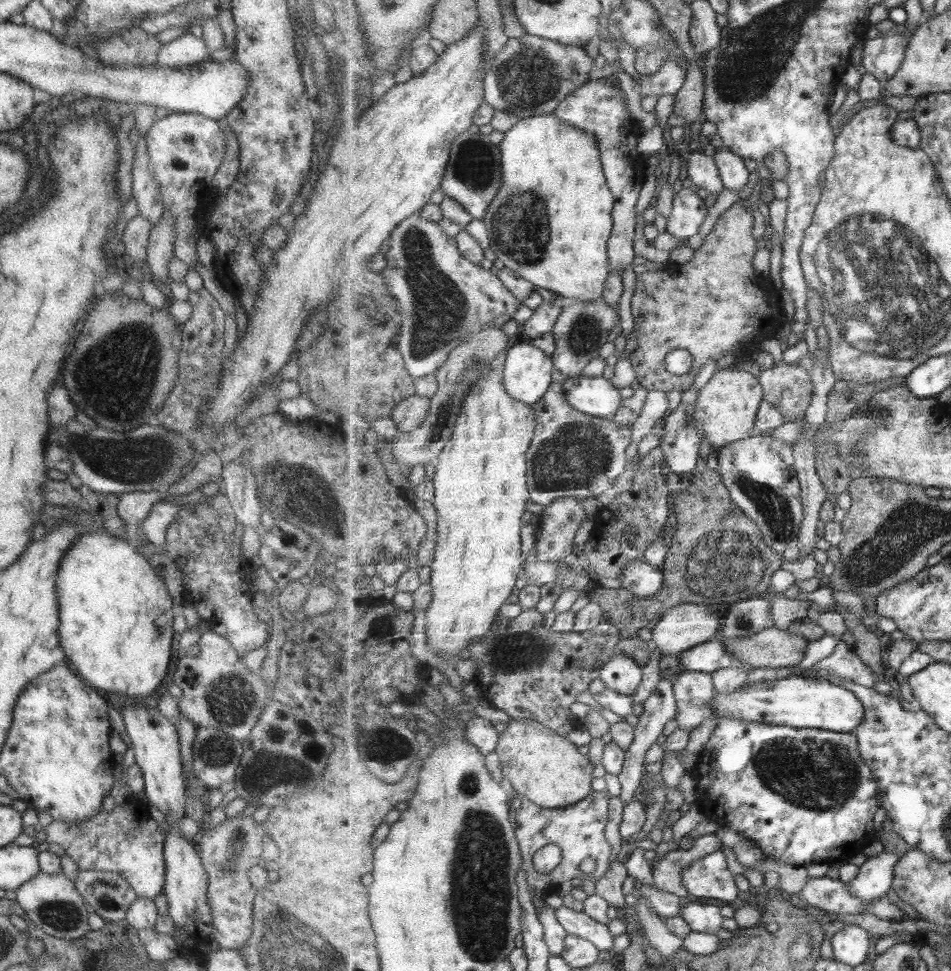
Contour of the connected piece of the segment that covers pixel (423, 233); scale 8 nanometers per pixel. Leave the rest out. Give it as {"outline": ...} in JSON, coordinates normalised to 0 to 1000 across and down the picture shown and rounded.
{"outline":[[[444,216],[415,234],[397,275],[405,284],[410,303],[419,313],[423,336],[419,346],[419,357],[427,373],[429,384],[436,392],[460,384],[470,374],[472,365],[496,344],[506,342],[525,325],[535,325],[538,329],[548,317],[548,313],[551,313],[551,309],[543,306],[523,282],[489,265],[479,244],[472,243],[460,228],[449,227],[444,221]]]}

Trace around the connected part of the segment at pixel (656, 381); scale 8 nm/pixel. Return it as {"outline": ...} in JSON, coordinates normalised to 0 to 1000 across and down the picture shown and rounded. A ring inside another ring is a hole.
{"outline":[[[775,207],[771,211],[769,211],[763,217],[761,217],[754,226],[752,232],[750,233],[749,238],[741,243],[741,246],[738,249],[738,252],[731,257],[732,261],[730,265],[722,270],[722,272],[714,273],[714,278],[712,280],[699,280],[698,278],[691,279],[678,279],[677,281],[672,281],[669,287],[669,297],[666,301],[664,307],[664,321],[666,323],[666,332],[668,337],[667,346],[671,351],[669,359],[665,361],[661,367],[665,372],[665,377],[668,379],[671,388],[672,396],[680,402],[680,403],[696,403],[696,404],[706,404],[713,403],[718,405],[725,401],[729,400],[729,395],[731,395],[731,391],[733,391],[733,387],[737,385],[739,378],[741,375],[746,375],[748,371],[755,371],[764,366],[764,363],[770,361],[771,367],[775,368],[775,365],[772,361],[780,355],[784,351],[790,351],[790,348],[794,344],[796,344],[800,340],[800,348],[804,348],[804,338],[807,338],[807,327],[811,330],[811,325],[815,322],[815,330],[817,330],[817,334],[815,334],[815,344],[817,344],[817,340],[821,338],[821,332],[823,332],[823,323],[821,321],[820,311],[817,306],[814,305],[816,299],[814,295],[811,292],[811,289],[808,288],[807,285],[803,285],[800,282],[796,282],[794,276],[792,276],[792,264],[794,264],[794,260],[798,257],[800,254],[796,253],[796,246],[792,245],[792,235],[794,235],[794,225],[792,225],[792,220],[788,215],[783,213],[782,207]],[[718,359],[723,360],[729,365],[729,379],[722,383],[722,385],[718,385],[718,387],[710,387],[710,385],[706,385],[706,383],[701,383],[701,377],[699,377],[699,370],[701,370],[701,365],[703,365],[707,360]]]}

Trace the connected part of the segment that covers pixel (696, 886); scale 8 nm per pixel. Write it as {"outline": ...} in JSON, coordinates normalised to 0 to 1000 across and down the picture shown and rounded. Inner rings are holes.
{"outline":[[[754,876],[722,892],[718,896],[718,909],[727,926],[752,925],[775,932],[778,922],[772,899],[769,881],[764,876]]]}

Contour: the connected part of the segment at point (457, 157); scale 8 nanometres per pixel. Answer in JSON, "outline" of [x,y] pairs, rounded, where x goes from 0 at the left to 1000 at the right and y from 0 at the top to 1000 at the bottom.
{"outline":[[[488,136],[477,144],[471,176],[465,187],[469,203],[484,208],[499,226],[507,226],[529,187],[528,154],[517,148],[513,139]]]}

